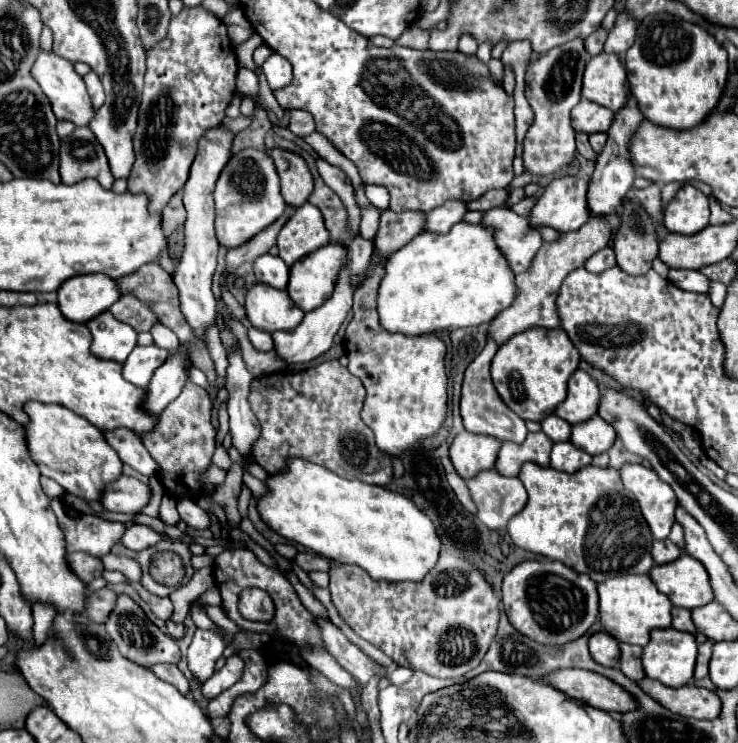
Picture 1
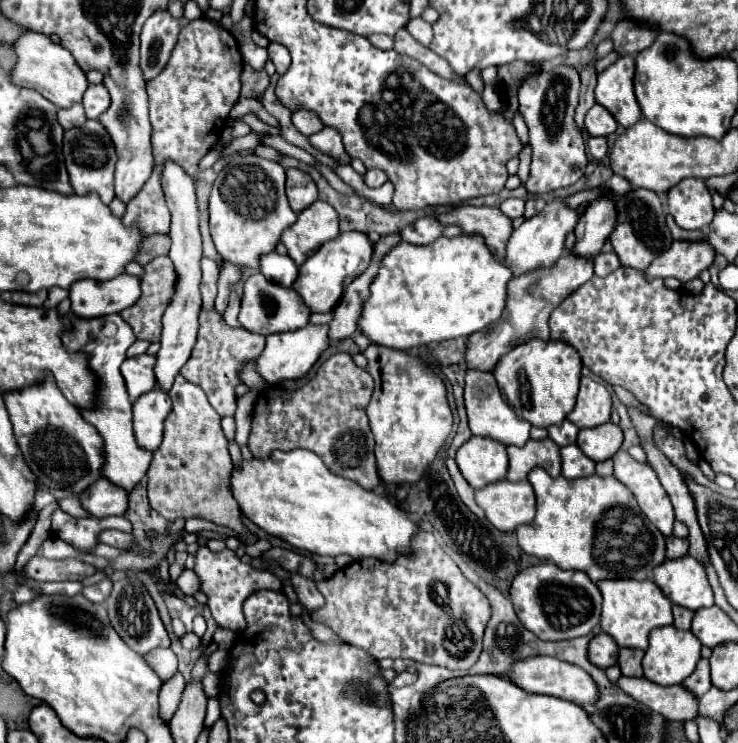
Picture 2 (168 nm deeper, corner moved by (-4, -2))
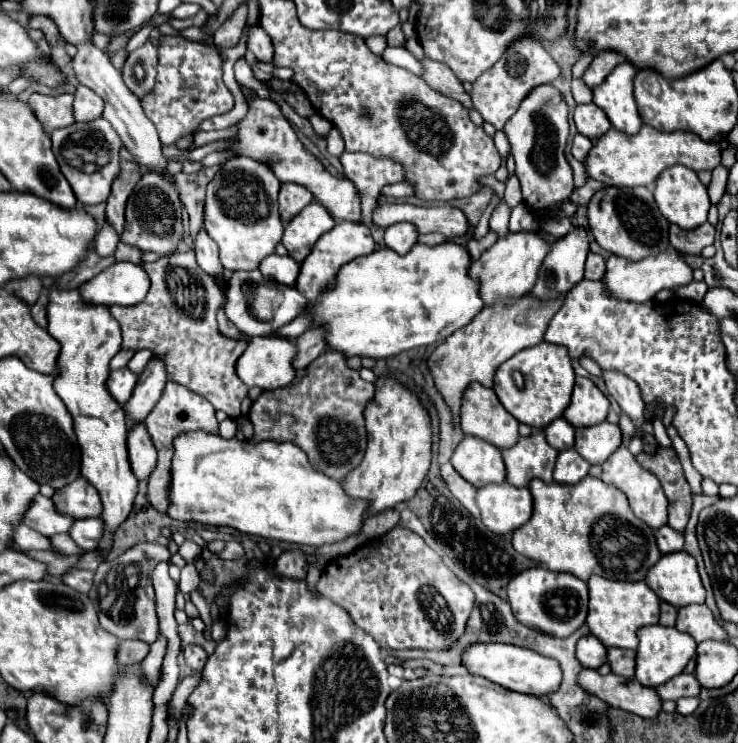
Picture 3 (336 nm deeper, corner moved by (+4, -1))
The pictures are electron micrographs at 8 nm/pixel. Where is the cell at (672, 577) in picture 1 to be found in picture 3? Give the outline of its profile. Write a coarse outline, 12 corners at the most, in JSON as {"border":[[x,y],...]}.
{"border":[[687,551],[663,555],[645,583],[675,607],[705,603]]}

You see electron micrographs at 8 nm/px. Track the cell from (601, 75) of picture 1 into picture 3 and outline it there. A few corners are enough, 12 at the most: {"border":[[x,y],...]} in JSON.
{"border":[[633,63],[617,65],[593,87],[611,125],[643,125],[633,99]]}

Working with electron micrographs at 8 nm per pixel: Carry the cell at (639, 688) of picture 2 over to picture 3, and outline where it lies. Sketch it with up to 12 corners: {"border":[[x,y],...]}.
{"border":[[583,669],[579,683],[611,707],[655,717],[661,697],[615,673]]}

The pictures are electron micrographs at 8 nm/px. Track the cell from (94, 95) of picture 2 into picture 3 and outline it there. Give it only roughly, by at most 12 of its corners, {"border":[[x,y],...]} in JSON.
{"border":[[77,85],[75,119],[91,121],[103,115],[103,99]]}

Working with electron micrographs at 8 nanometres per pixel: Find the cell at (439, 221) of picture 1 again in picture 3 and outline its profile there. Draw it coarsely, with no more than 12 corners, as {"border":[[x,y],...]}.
{"border":[[395,223],[385,229],[387,247],[401,255],[417,243],[413,223]]}

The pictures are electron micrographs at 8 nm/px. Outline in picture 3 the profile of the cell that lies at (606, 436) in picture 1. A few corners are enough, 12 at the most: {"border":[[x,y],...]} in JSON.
{"border":[[613,423],[577,429],[575,449],[601,465],[621,445]]}

